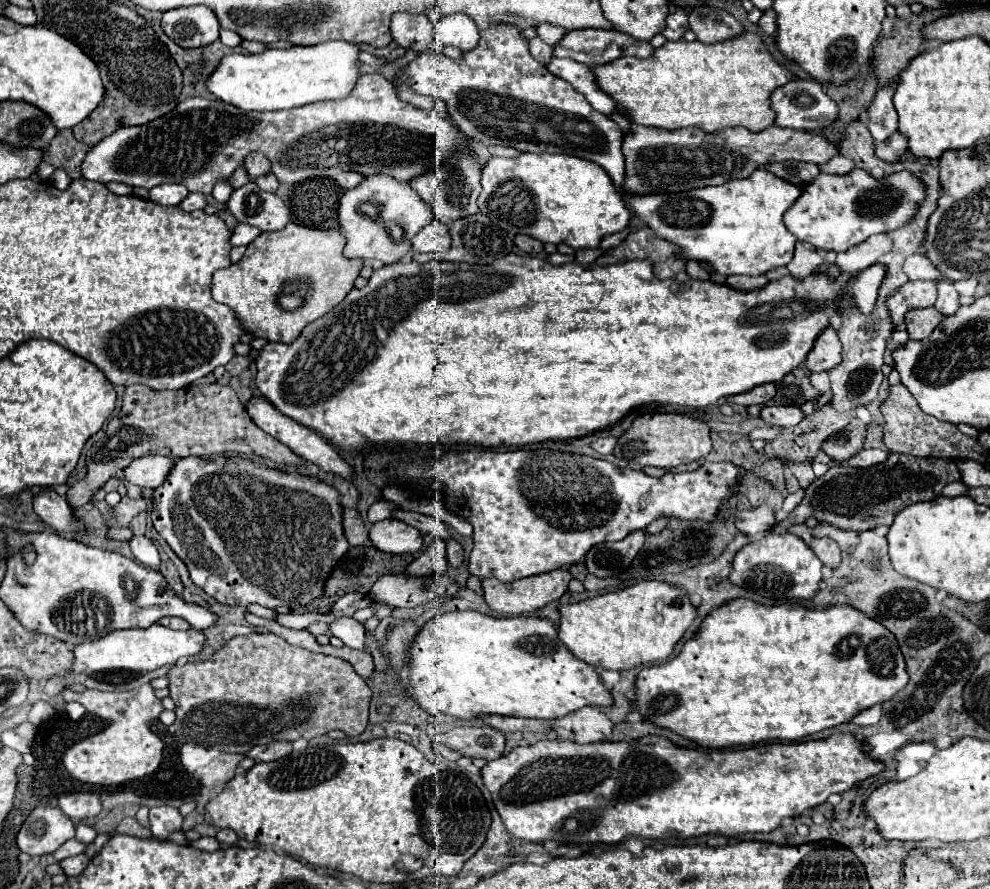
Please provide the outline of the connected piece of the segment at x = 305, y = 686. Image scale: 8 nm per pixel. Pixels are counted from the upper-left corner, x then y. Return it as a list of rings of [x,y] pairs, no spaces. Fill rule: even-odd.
[[[251,632],[247,636],[235,636],[231,638],[221,650],[215,652],[215,660],[195,660],[195,662],[187,662],[187,664],[179,664],[173,666],[169,672],[169,692],[171,692],[171,700],[175,702],[175,714],[177,714],[177,722],[175,722],[175,736],[179,742],[193,742],[199,744],[203,748],[215,748],[221,752],[231,752],[231,754],[245,754],[247,750],[251,750],[251,746],[257,744],[269,744],[271,740],[311,740],[315,736],[327,734],[329,730],[343,730],[347,736],[357,736],[365,730],[365,726],[369,724],[367,716],[369,716],[369,702],[371,702],[371,690],[365,684],[365,680],[353,670],[353,666],[341,658],[335,656],[327,656],[327,654],[317,654],[317,652],[309,652],[297,646],[291,646],[287,640],[275,636],[275,634],[261,634],[261,632]]]

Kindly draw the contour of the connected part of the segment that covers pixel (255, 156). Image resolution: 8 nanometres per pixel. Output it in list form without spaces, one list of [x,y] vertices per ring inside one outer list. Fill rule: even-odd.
[[[251,152],[245,158],[245,166],[247,166],[247,172],[249,172],[251,180],[255,180],[257,176],[263,176],[267,172],[271,172],[271,160],[263,158],[263,154],[259,154],[259,152]]]

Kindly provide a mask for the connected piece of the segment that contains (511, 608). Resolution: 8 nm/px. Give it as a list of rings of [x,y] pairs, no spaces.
[[[559,568],[547,574],[529,576],[529,578],[515,580],[515,582],[499,582],[497,578],[485,578],[481,586],[483,586],[483,598],[491,610],[503,616],[525,616],[525,614],[533,614],[541,610],[543,606],[559,600],[567,592],[569,580],[571,580],[569,572],[565,568]]]

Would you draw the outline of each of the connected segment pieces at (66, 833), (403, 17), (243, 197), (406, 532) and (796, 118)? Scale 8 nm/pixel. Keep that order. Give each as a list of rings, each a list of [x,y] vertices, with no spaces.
[[[37,806],[17,834],[17,846],[31,856],[55,852],[61,844],[75,838],[75,824],[55,806]]]
[[[399,12],[391,18],[393,40],[407,50],[427,50],[435,38],[435,26],[425,14]]]
[[[255,182],[237,188],[231,194],[227,208],[239,222],[255,226],[263,232],[281,230],[291,220],[289,206],[277,194],[257,190]]]
[[[397,518],[375,522],[369,536],[375,548],[389,554],[413,554],[423,546],[421,532]]]
[[[797,80],[781,86],[771,96],[771,108],[777,112],[777,126],[817,132],[835,122],[835,102],[825,94],[819,82]]]

